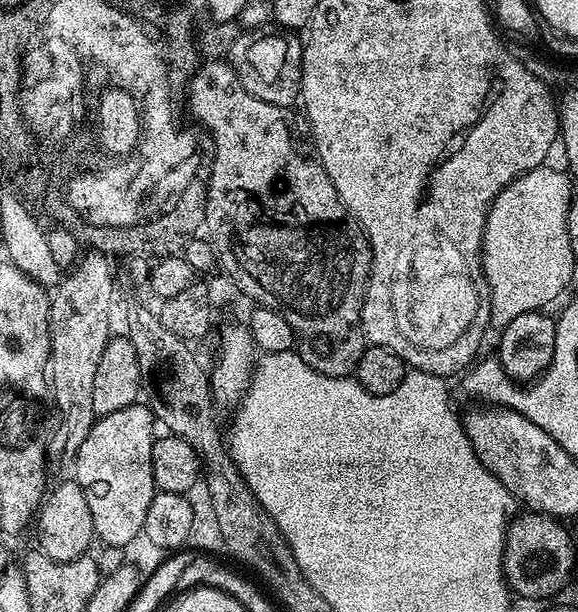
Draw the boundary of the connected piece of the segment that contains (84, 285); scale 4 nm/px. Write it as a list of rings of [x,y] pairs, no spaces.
[[[87,251],[81,260],[70,270],[71,277],[63,281],[59,294],[54,294],[51,307],[51,358],[47,364],[51,399],[54,412],[59,413],[59,422],[54,422],[53,432],[47,446],[47,460],[52,466],[62,461],[74,462],[81,443],[85,443],[85,435],[95,426],[97,414],[93,411],[93,383],[97,375],[97,367],[101,363],[101,355],[112,336],[111,330],[111,292],[115,285],[111,282],[111,265],[106,256],[98,251]]]

